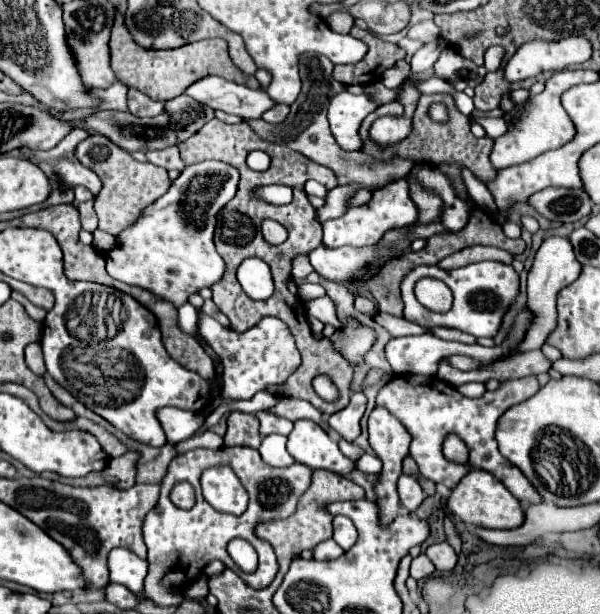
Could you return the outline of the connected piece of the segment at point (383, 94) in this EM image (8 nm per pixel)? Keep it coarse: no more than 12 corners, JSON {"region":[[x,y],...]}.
{"region":[[380,82],[364,86],[366,94],[374,94],[378,102],[392,102],[396,92]]}

